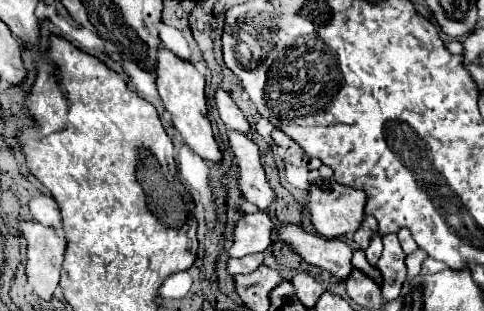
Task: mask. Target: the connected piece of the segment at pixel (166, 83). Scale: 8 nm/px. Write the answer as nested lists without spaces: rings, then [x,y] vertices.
[[[161,48],[159,50],[159,60],[155,66],[157,72],[157,90],[161,94],[163,106],[167,108],[167,112],[171,114],[173,126],[177,128],[177,132],[181,134],[183,142],[203,160],[219,164],[223,160],[223,154],[219,150],[219,144],[213,138],[213,130],[211,130],[211,122],[207,118],[207,102],[205,102],[205,78],[195,70],[193,64],[179,60],[175,54],[171,54],[169,50]]]

